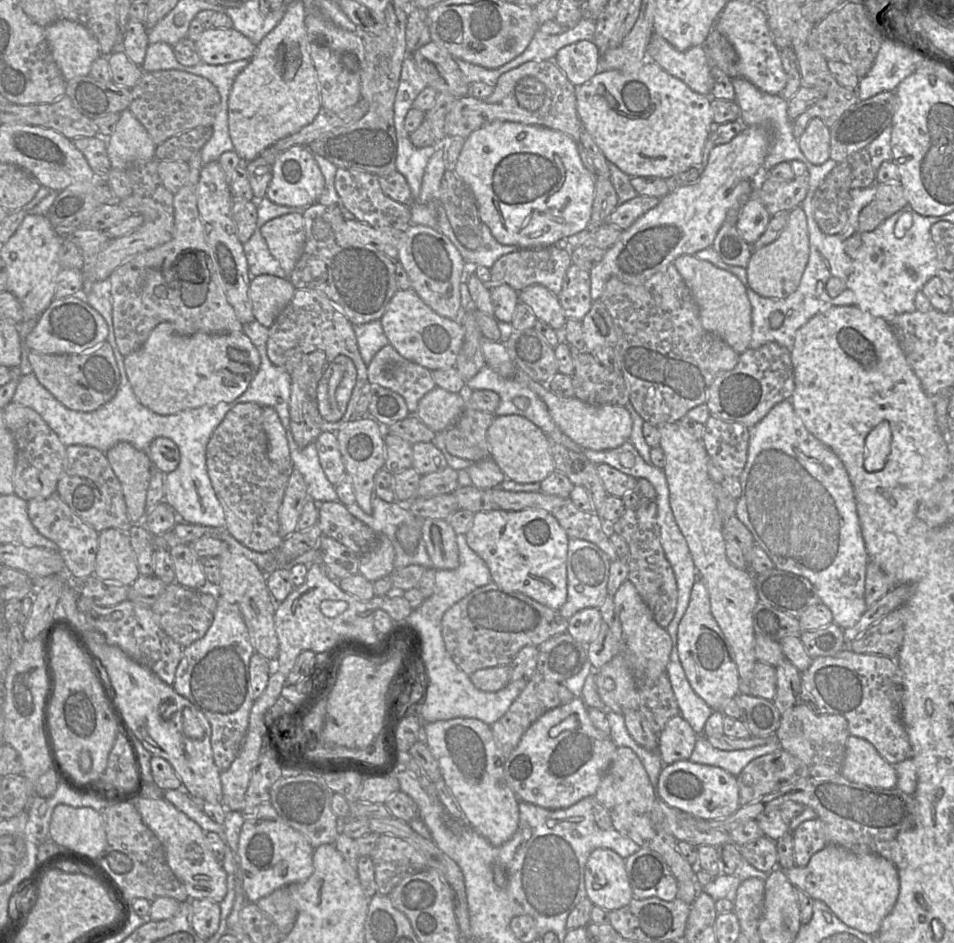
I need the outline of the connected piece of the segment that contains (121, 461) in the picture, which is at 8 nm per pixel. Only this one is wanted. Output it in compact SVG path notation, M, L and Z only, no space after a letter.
M127 442L116 444L105 455L121 483L130 523L141 523L146 515L151 459Z

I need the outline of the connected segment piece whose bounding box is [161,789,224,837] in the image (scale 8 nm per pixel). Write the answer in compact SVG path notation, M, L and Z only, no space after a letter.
M183 789L162 790L163 799L196 822L205 832L215 832L224 837L224 825L214 822L200 803Z

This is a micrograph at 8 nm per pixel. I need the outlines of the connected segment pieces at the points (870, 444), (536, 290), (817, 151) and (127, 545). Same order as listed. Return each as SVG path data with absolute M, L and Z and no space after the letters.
M887 421L875 426L865 438L864 468L869 472L881 470L891 449L891 428Z
M542 285L528 286L519 292L519 301L529 306L535 316L555 330L567 321L558 297Z
M812 119L797 141L802 153L814 165L830 159L830 129L821 119Z
M116 528L103 530L99 532L98 541L94 575L130 587L140 572L127 531Z

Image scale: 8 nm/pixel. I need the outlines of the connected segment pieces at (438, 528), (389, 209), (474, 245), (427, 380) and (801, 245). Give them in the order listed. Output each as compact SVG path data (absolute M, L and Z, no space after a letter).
M424 519L421 537L436 570L454 570L459 566L456 533L445 519Z
M338 168L334 178L339 203L358 222L374 228L406 230L411 223L410 208L389 198L381 189L378 177L363 171Z
M447 170L441 180L440 203L457 240L469 250L477 250L482 244L481 220L472 190L452 170Z
M390 344L380 349L367 365L367 378L371 385L379 385L400 394L410 413L415 413L419 401L436 386L431 371L401 356Z
M801 206L788 212L788 222L779 237L771 244L754 250L746 267L749 287L768 298L786 298L799 287L810 256L807 217Z

